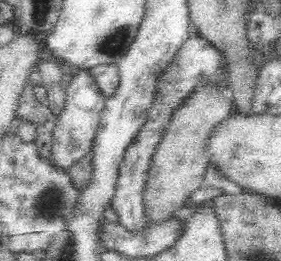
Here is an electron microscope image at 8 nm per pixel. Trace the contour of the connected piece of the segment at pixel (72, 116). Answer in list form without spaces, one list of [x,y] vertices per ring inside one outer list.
[[[81,69],[74,75],[68,86],[65,86],[65,103],[58,114],[54,132],[52,132],[52,146],[49,156],[50,165],[60,172],[68,172],[70,168],[91,153],[95,135],[99,130],[100,113],[105,106],[105,96],[94,84],[87,69]]]

